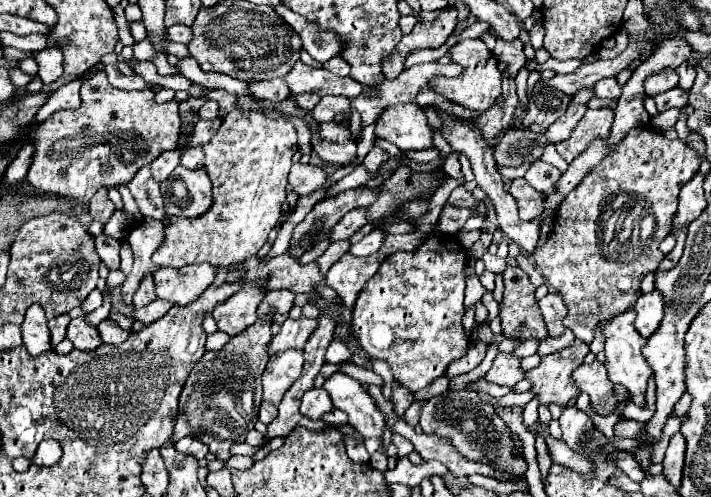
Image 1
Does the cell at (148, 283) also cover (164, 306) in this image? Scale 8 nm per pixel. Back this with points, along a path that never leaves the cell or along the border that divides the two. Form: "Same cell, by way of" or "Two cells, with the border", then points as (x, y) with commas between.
Two cells, with the border (134, 308), (141, 309), (142, 307), (146, 307), (146, 305), (149, 305), (150, 303), (152, 303), (152, 301), (155, 301), (157, 298)

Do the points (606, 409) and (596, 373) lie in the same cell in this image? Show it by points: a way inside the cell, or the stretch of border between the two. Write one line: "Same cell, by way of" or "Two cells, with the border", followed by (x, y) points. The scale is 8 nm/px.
Same cell, by way of (600, 391)

